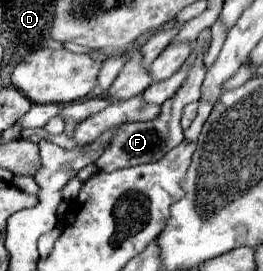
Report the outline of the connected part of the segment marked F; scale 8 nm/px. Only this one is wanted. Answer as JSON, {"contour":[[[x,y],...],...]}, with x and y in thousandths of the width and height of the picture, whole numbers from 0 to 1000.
{"contour":[[[772,111],[749,140],[757,162],[772,162],[764,177],[764,199],[749,207],[749,221],[726,236],[719,266],[711,266],[711,295],[688,310],[688,332],[673,332],[673,347],[658,362],[643,362],[643,376],[612,384],[612,421],[589,435],[589,443],[567,443],[567,450],[475,450],[460,458],[414,539],[399,546],[399,561],[369,583],[369,620],[392,627],[392,635],[430,635],[430,627],[452,627],[452,620],[483,620],[483,613],[521,613],[521,605],[567,605],[567,598],[597,598],[605,583],[620,583],[643,554],[658,554],[665,539],[681,539],[696,524],[696,472],[688,472],[688,413],[696,413],[696,391],[711,391],[719,376],[749,376],[764,362],[764,303],[779,288],[779,199],[795,185],[795,148],[802,148],[802,118],[795,111]]]}

